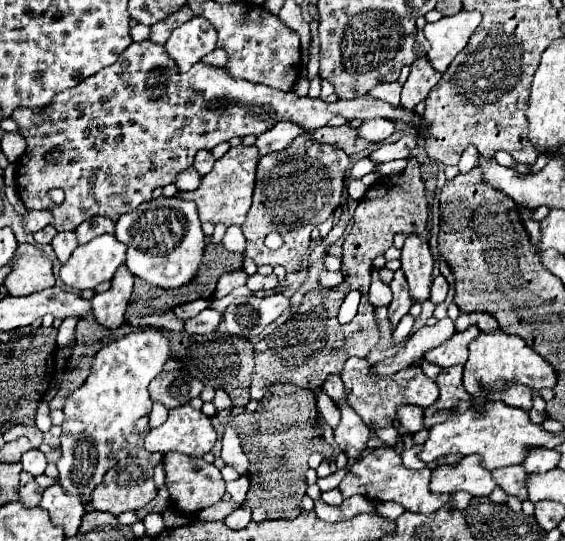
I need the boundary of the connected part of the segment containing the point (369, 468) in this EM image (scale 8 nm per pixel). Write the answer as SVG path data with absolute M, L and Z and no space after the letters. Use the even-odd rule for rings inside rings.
M377 448L351 464L347 476L339 484L339 490L345 498L349 498L353 494L361 494L361 496L367 496L369 500L379 500L379 502L391 500L391 502L405 506L405 510L409 510L409 512L429 516L429 514L435 514L437 510L441 510L449 500L447 494L431 494L429 480L431 480L431 470L427 470L427 468L425 470L407 470L401 462L401 456L393 448Z

